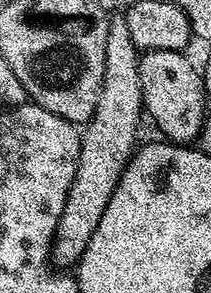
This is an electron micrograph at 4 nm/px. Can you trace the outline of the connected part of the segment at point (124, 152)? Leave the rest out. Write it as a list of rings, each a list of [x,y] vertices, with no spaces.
[[[111,16],[108,43],[104,47],[104,79],[96,99],[96,111],[92,119],[81,126],[80,159],[54,236],[52,261],[59,270],[73,270],[84,255],[88,239],[92,239],[92,231],[96,231],[96,223],[100,223],[100,215],[104,215],[104,207],[108,207],[108,199],[112,199],[120,183],[120,175],[126,170],[126,162],[139,140],[138,124],[144,121],[139,56],[140,50],[128,35],[125,16]]]

